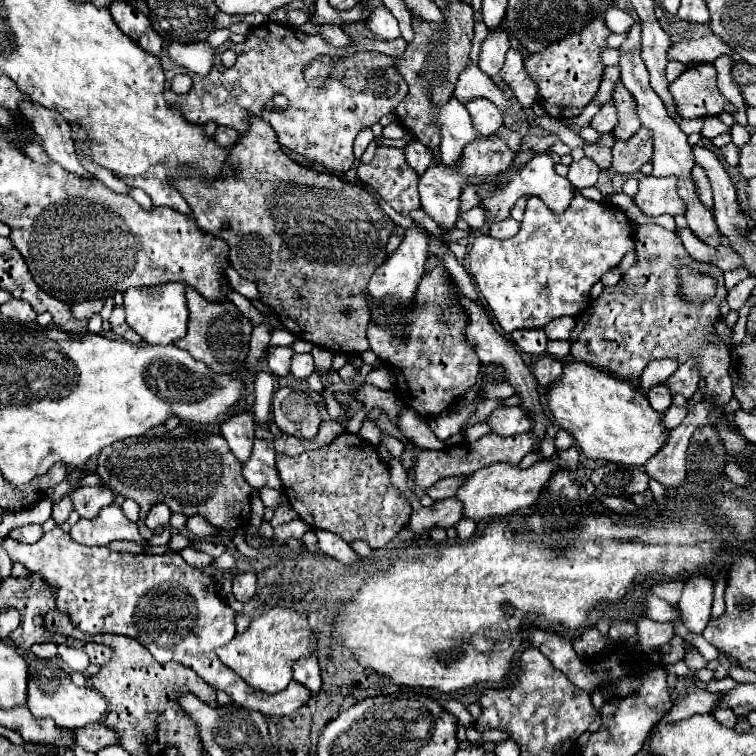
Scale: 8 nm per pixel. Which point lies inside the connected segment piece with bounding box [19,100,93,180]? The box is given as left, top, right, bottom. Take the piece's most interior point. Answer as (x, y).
(51, 128)

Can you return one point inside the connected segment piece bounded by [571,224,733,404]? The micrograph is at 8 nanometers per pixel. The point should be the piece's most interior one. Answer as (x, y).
(644, 317)

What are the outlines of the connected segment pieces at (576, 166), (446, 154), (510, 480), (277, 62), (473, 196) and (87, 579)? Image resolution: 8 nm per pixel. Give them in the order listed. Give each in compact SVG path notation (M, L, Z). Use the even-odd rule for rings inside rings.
M589 158L573 162L567 172L567 180L575 192L589 188L589 186L595 186L597 178L599 178L599 166Z
M451 98L435 112L437 126L441 128L441 162L447 166L457 166L463 158L463 150L473 140L485 140L481 136L463 104Z
M575 445L567 450L555 450L555 456L551 458L541 458L529 468L519 468L511 466L507 462L497 462L487 468L477 470L471 474L465 484L457 490L457 498L463 502L463 516L473 518L473 520L483 520L483 518L495 518L495 516L511 516L527 506L531 506L537 496L545 490L547 482L557 470L577 470L579 466L579 452Z
M263 22L261 26L255 26L247 34L247 40L243 44L233 44L229 40L225 44L221 44L221 48L233 48L237 52L237 62L233 68L223 68L221 60L219 60L221 52L217 52L215 64L207 76L197 76L195 72L189 72L185 68L181 68L179 64L173 64L173 60L169 60L169 56L167 56L167 46L163 46L159 58L163 60L165 78L167 78L165 100L169 100L171 104L179 104L183 116L189 122L197 122L201 126L205 126L207 122L213 120L221 126L229 124L231 128L247 128L249 120L253 116L259 116L261 120L271 124L271 128L275 130L279 144L283 148L299 152L305 158L309 158L317 164L323 164L331 172L343 174L355 162L355 156L353 156L355 136L363 128L377 124L381 116L393 112L393 108L405 98L407 84L395 68L385 68L383 76L379 80L369 82L365 86L365 90L361 90L361 92L341 84L341 80L335 80L335 78L327 80L321 86L309 86L303 76L303 70L317 56L351 56L359 50L377 50L387 56L401 56L401 52L405 52L405 48L407 48L407 42L403 38L395 38L395 40L373 38L373 34L369 34L369 26L363 22L349 22L349 24L343 24L341 28L345 30L345 34L351 38L351 42L355 46L335 48L319 34L309 36L309 34L293 28L291 24ZM177 74L191 76L193 86L187 94L175 94L171 90L171 80ZM383 80L385 80L385 84L389 84L389 82L397 84L395 96L389 98L389 96L381 94L381 92L387 92ZM275 94L287 96L291 102L291 108L287 108L283 112L265 112L263 110L265 102L271 100Z
M464 185L463 194L460 198L460 211L465 212L473 206L479 206L481 200L477 200L477 187L473 185Z
M59 526L47 534L35 544L21 544L13 538L3 540L3 548L11 556L13 562L21 562L29 572L41 572L49 584L55 586L55 600L57 610L65 612L73 624L73 628L85 632L85 634L97 634L97 632L109 632L109 634L123 634L129 638L135 638L139 644L143 644L157 662L179 662L183 666L193 668L207 684L211 684L217 690L223 690L231 696L231 700L243 708L257 710L261 714L269 716L287 716L297 712L303 704L307 704L311 692L299 684L289 682L289 686L283 692L267 694L261 690L251 688L245 684L231 668L227 668L215 654L219 640L231 640L235 636L235 610L219 596L217 582L213 576L207 576L201 570L195 570L185 564L185 560L177 552L165 552L155 556L145 554L123 554L123 552L111 552L105 546L83 546L71 540L67 532L63 532Z

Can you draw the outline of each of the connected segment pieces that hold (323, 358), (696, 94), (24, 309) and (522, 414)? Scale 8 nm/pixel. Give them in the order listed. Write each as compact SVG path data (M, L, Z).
M314 346L311 354L314 358L315 369L330 369L334 352L323 347Z
M709 62L687 68L669 84L681 118L707 118L721 112L735 114L733 104L717 88L717 72Z
M13 298L5 304L5 318L17 320L17 322L31 322L31 320L35 320L35 316L37 316L35 310L25 300Z
M499 406L487 418L495 434L501 436L515 436L529 432L533 428L533 418L521 406Z

